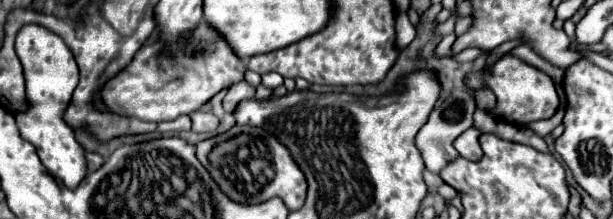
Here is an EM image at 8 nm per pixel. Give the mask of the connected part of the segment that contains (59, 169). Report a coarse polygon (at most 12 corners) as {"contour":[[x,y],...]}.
{"contour":[[24,25],[30,109],[16,115],[54,179],[76,189],[86,151],[62,113],[78,85],[66,43]]}

